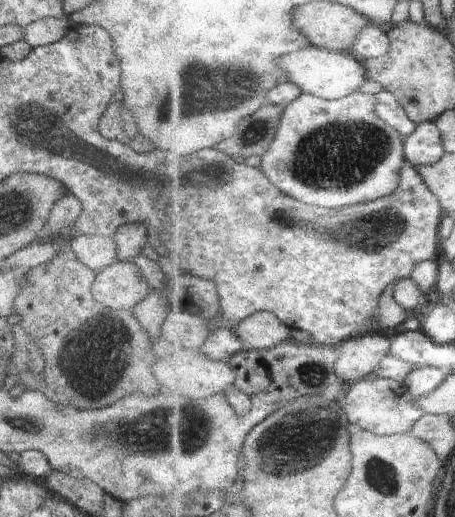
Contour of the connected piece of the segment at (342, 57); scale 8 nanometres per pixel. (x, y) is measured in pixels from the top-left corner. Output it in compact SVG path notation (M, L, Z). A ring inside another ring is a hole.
M309 46L305 50L299 50L295 54L281 58L281 66L287 68L289 78L293 82L297 82L305 92L317 94L327 100L345 98L345 96L357 92L365 84L365 80L369 79L367 78L367 68L355 58L353 52L331 52L329 49L323 50L317 46Z

